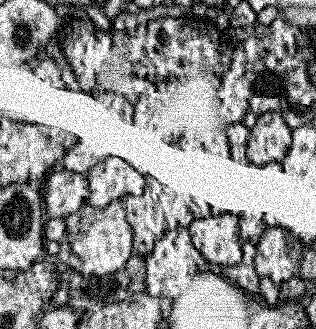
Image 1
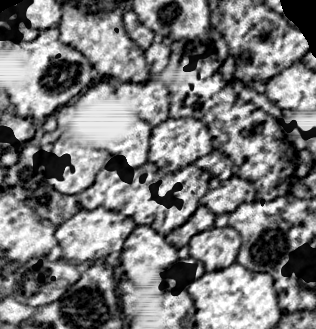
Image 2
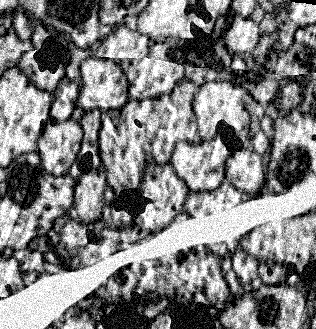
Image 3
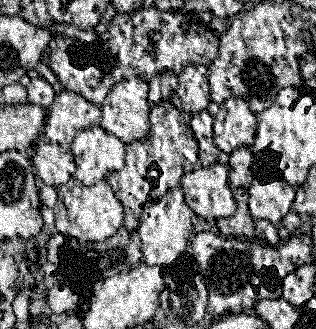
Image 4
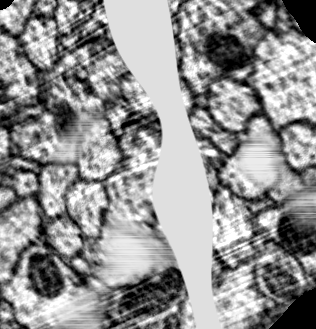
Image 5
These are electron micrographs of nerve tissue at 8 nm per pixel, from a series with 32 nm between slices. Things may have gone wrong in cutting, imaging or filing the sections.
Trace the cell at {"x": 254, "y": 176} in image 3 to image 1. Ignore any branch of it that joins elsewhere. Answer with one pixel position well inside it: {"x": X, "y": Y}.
{"x": 68, "y": 194}

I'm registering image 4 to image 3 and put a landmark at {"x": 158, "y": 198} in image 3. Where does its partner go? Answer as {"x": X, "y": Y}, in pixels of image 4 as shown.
{"x": 129, "y": 111}

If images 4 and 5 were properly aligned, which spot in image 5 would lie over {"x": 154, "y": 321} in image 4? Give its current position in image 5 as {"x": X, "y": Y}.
{"x": 267, "y": 311}

